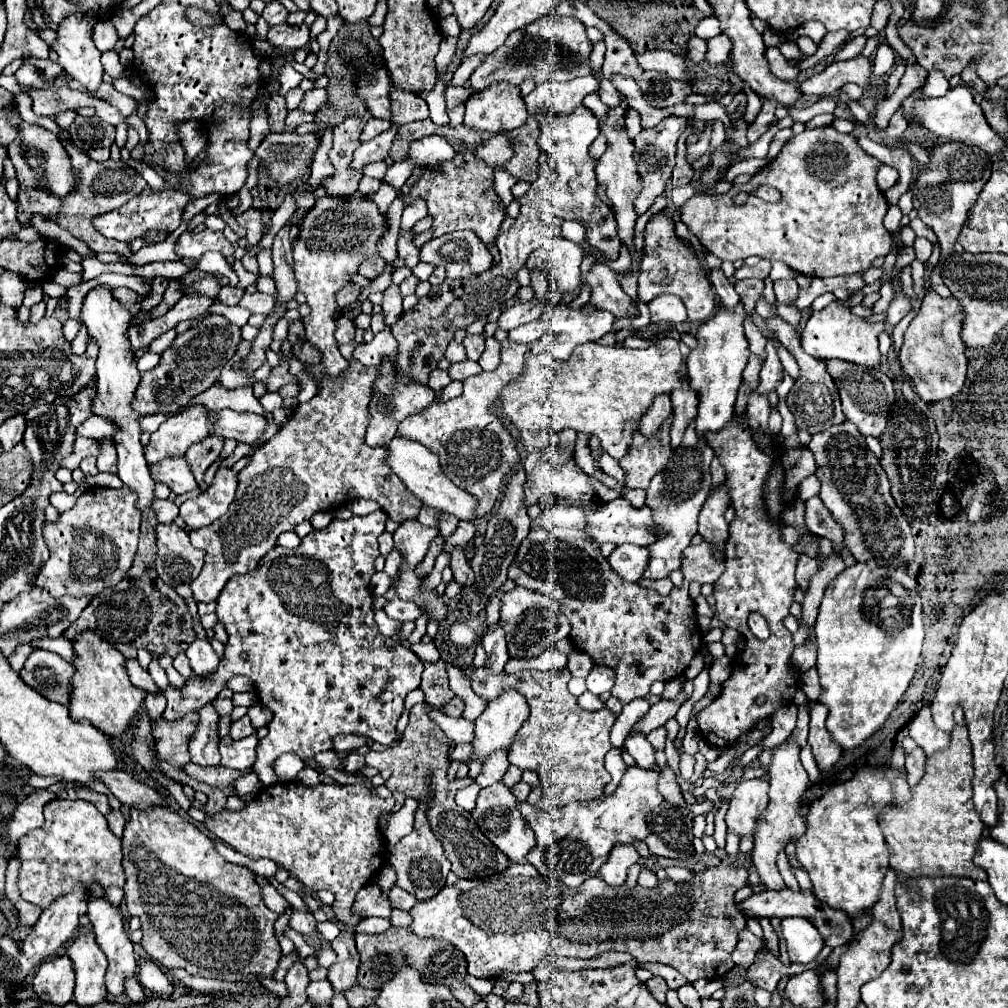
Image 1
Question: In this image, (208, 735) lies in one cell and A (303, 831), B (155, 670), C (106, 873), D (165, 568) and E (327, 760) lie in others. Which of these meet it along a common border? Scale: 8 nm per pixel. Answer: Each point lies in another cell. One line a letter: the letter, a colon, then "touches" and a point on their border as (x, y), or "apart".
A: apart
B: apart
C: apart
D: apart
E: apart

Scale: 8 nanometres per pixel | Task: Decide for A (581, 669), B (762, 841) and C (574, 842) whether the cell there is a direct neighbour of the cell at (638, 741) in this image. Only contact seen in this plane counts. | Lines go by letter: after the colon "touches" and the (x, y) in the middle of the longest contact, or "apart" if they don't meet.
A: apart
B: apart
C: touches (642, 768)

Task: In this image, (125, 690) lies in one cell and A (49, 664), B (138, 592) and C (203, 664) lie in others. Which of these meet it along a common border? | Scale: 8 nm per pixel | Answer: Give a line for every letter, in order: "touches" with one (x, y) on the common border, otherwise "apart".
A: touches (71, 683)
B: touches (103, 640)
C: apart

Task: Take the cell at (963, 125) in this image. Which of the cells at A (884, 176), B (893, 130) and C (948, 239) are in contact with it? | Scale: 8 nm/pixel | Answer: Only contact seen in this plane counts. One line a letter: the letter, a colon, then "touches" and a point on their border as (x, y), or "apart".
A: apart
B: touches (903, 114)
C: touches (972, 147)

